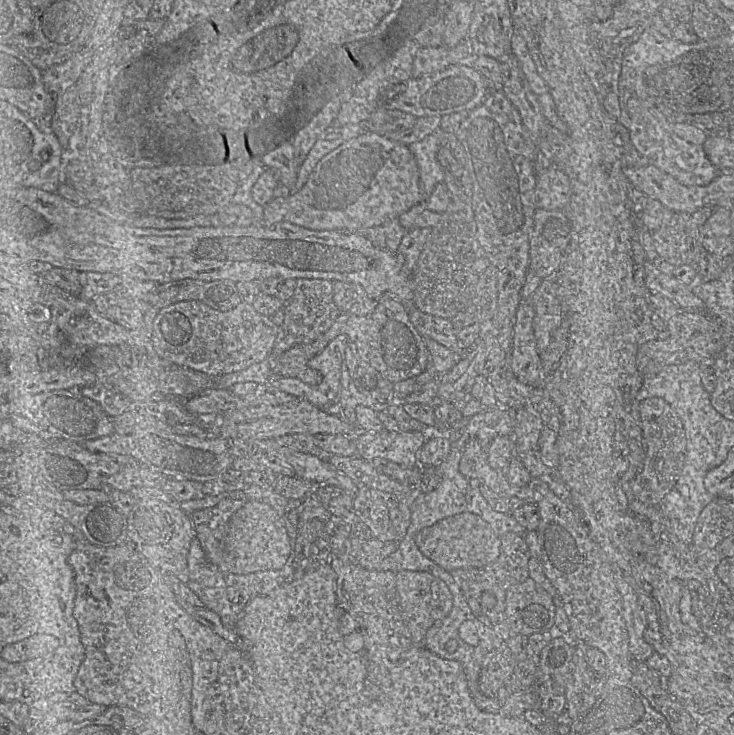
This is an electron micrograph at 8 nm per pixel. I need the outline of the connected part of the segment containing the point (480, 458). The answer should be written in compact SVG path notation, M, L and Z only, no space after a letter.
M476 438L471 439L467 443L460 459L459 470L467 478L478 479L482 484L496 492L500 497L516 497L525 501L526 503L536 504L536 492L533 485L517 487L510 484L506 477L499 475L494 469L490 467L487 459L487 451L482 449L479 440Z

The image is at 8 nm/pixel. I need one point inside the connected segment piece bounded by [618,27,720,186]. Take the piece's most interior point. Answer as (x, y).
(651, 133)

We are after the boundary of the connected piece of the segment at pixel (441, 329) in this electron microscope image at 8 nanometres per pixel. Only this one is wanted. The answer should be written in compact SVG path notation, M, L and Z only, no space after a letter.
M416 306L409 308L409 316L422 337L432 338L457 353L466 351L458 339L459 330L454 328L451 320L424 313Z

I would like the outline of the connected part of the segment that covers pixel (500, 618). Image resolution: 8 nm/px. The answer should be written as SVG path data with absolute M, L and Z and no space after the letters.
M508 532L500 538L500 554L493 563L482 568L456 569L450 571L450 574L461 588L473 615L501 635L503 642L516 657L525 649L525 637L515 632L508 623L505 614L506 594L510 587L528 579L531 555L524 537Z

